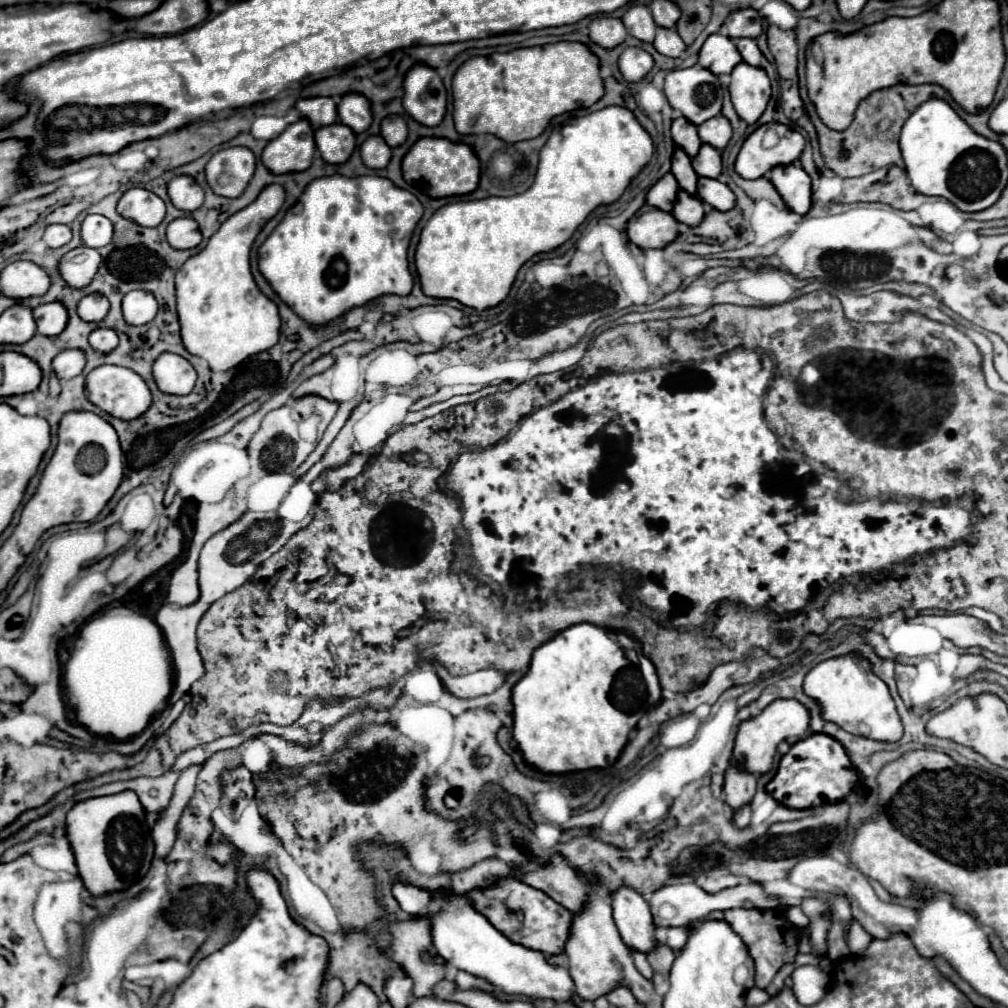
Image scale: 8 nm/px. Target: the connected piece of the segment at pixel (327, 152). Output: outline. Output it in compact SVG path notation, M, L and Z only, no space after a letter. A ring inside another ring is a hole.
M332 123L316 129L316 145L322 153L322 159L328 163L344 163L354 147L356 147L356 135L350 127L342 123Z

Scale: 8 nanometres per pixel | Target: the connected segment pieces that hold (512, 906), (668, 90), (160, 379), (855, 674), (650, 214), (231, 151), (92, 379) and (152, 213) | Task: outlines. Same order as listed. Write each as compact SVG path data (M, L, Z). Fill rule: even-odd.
M500 877L490 887L468 891L466 897L478 913L482 913L496 929L502 929L512 941L522 941L522 945L530 945L530 949L542 953L558 953L558 949L564 949L566 929L570 929L570 911L520 879Z
M700 65L668 71L664 93L668 103L694 125L716 117L722 109L718 77Z
M162 353L154 361L154 379L164 393L188 395L196 383L194 367L176 353Z
M848 653L814 665L806 673L804 691L822 705L822 717L826 721L838 723L848 733L890 743L896 743L902 737L902 723L888 685L872 671L872 663L860 655Z
M644 205L628 221L628 239L642 249L658 249L672 243L678 235L672 213Z
M228 147L212 155L206 165L206 179L216 195L240 197L254 175L256 157L248 147Z
M100 365L100 367L92 369L86 375L86 395L94 405L98 405L100 409L104 409L110 415L124 419L124 421L132 421L134 417L140 417L152 403L146 381L132 369L120 367L120 365Z
M132 187L120 197L118 213L138 221L138 225L158 227L166 215L166 205L156 193L142 187Z

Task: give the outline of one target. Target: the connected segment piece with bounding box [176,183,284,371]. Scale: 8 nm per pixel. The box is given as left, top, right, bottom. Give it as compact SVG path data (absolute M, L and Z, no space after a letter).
M266 185L256 201L228 217L210 237L208 245L192 255L176 273L176 303L184 347L208 361L214 371L228 371L246 357L278 343L278 307L258 289L252 277L250 247L266 221L278 213L282 203L282 185Z

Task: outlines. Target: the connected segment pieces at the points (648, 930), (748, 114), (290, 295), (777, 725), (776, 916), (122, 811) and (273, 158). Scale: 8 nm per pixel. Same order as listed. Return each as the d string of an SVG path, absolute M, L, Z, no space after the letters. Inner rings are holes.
M624 885L612 891L610 899L614 909L614 923L622 941L642 953L652 949L658 941L654 937L654 925L650 925L650 909L646 909L646 901L640 897L640 893Z
M744 61L738 63L732 71L730 81L730 97L734 103L736 113L748 125L756 123L764 113L768 99L770 99L770 79L764 69L746 65Z
M340 173L318 177L306 185L300 199L286 211L284 219L258 249L260 271L282 301L296 313L302 313L306 321L314 321L314 325L330 321L330 317L338 317L338 313L346 313L346 309L382 293L408 295L414 287L414 277L408 269L408 245L422 213L424 209L416 195L396 187L386 177L344 177Z
M776 699L766 709L762 709L760 715L750 717L740 725L734 745L734 759L742 761L750 773L766 773L772 767L780 741L788 739L788 735L798 735L798 739L804 739L810 733L810 711L798 699Z
M728 909L724 911L730 927L746 941L750 957L756 963L756 987L766 989L774 975L780 971L784 963L790 963L798 953L798 929L786 921L782 911L770 909Z
M134 791L92 797L76 803L66 817L66 837L76 857L78 875L92 895L128 889L150 869L154 843L146 825L142 803Z
M302 117L290 123L276 139L268 141L262 161L272 173L304 171L312 163L314 147L314 127Z

